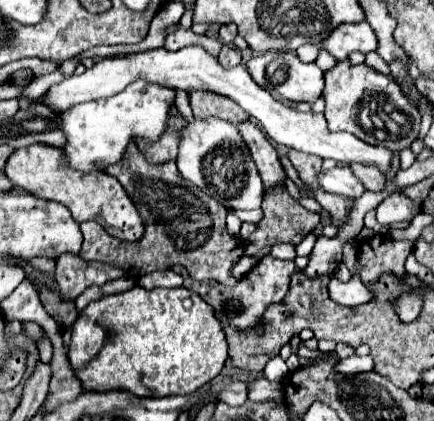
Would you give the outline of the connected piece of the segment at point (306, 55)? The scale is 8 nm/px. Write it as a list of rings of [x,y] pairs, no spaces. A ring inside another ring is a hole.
[[[303,45],[297,49],[297,55],[303,63],[315,63],[317,59],[317,53],[319,53],[319,47],[317,45]]]

